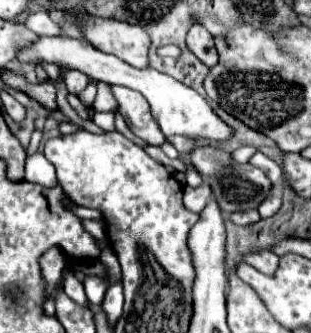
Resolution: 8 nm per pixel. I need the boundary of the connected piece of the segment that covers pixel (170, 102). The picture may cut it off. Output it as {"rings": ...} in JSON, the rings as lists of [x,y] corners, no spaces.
{"rings":[[[38,36],[30,46],[22,48],[16,58],[20,62],[28,62],[28,64],[42,64],[42,62],[54,62],[60,68],[66,70],[80,70],[84,72],[88,78],[94,80],[102,80],[106,84],[118,84],[118,86],[126,86],[132,88],[136,92],[140,92],[152,108],[152,114],[156,118],[156,122],[160,124],[160,130],[164,132],[164,136],[172,136],[172,134],[182,134],[188,138],[206,138],[206,140],[228,140],[232,136],[232,130],[210,110],[208,102],[192,88],[184,86],[182,82],[174,80],[172,76],[166,76],[162,72],[156,72],[152,68],[144,68],[144,70],[136,70],[132,66],[128,66],[126,62],[120,62],[116,56],[104,54],[100,50],[96,50],[94,46],[90,46],[90,42],[86,40],[74,40],[68,36]]]}

